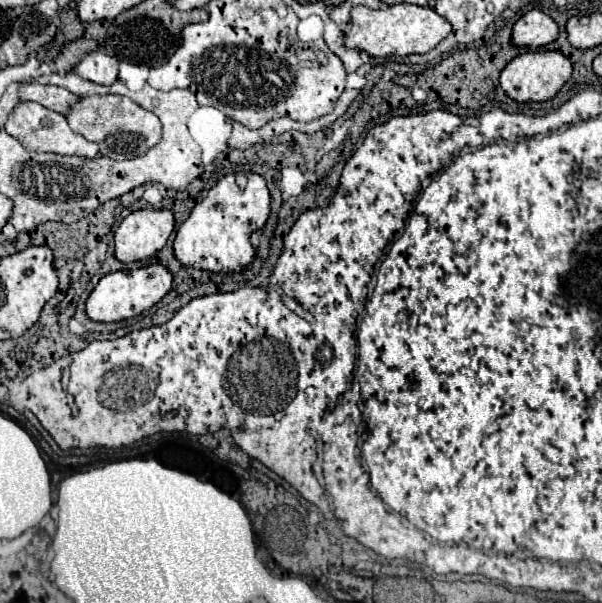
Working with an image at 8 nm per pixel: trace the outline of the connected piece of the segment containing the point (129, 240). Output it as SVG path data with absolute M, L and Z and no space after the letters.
M141 209L127 215L115 231L115 257L133 263L153 257L173 231L173 213L167 209Z

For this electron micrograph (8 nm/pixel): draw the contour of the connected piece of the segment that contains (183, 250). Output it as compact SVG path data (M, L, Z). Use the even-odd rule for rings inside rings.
M247 173L245 179L245 187L239 189L237 175L225 175L207 193L207 197L193 207L187 221L183 221L183 225L177 229L173 241L173 251L181 265L221 275L249 269L257 253L249 237L253 231L265 227L271 213L271 195L261 175Z

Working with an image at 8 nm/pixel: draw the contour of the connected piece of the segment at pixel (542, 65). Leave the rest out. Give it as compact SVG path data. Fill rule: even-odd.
M539 51L539 53L525 53L515 57L503 71L501 71L501 89L507 97L529 103L529 101L549 101L555 97L555 93L565 85L565 81L571 77L571 61L561 55L559 51Z

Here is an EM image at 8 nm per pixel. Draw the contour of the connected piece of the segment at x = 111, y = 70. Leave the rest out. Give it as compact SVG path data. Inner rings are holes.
M95 51L81 59L81 63L75 67L75 73L91 83L111 85L117 81L117 67L119 67L119 61L115 57Z

